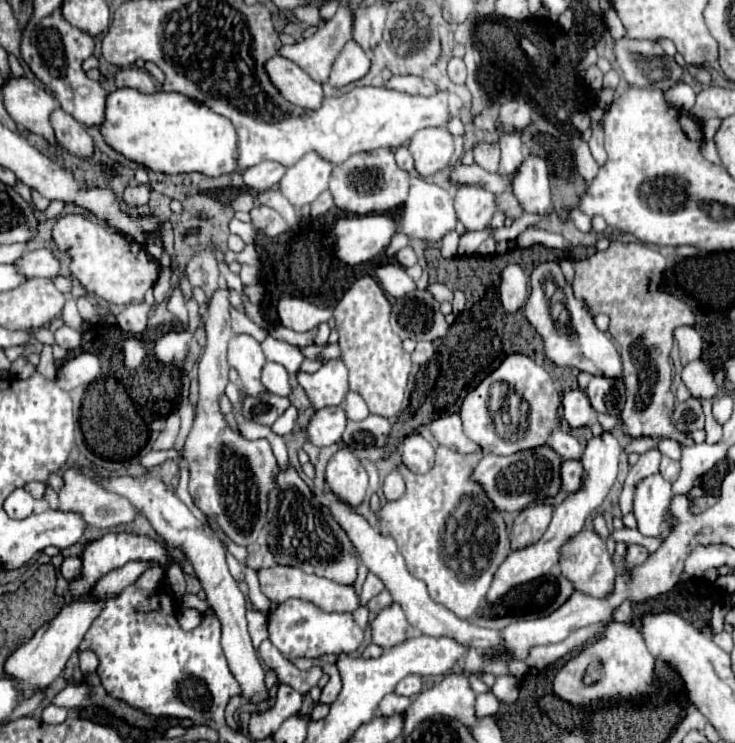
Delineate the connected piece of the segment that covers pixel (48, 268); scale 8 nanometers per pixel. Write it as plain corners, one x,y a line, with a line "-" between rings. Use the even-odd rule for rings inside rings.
49,250
25,252
23,258
13,262
13,266
19,266
19,274
27,274
27,278
31,276
53,278
57,276
57,270
59,270
59,262
51,256

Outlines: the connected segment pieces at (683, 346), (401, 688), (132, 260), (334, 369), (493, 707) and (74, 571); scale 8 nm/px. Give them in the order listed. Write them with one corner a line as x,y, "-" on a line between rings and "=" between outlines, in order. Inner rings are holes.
681,326
675,330
675,340
679,344
681,350
681,362
687,364
695,358
701,358
701,350
703,350
703,340
697,334
695,328
691,326
=
411,674
407,678
403,678
397,688
395,688
395,694
401,694
401,696
417,696
421,692
421,686
423,686
423,676
419,674
=
67,214
57,218
53,224
53,242
71,258
71,276
79,280
87,292
109,304
143,302
145,292
151,290
159,278
159,262
147,254
145,246
123,238
123,234
105,224
99,226
99,222
93,222
83,214
=
341,358
323,362
323,366
313,374
299,372
297,382
309,396
313,410
321,410
325,406
337,406
345,400
349,392
347,366
343,364
=
487,692
487,694
479,694
477,696
477,704
475,704
475,713
477,718
485,718
485,716
495,716
499,711
499,702
497,698
=
63,558
63,562
61,562
61,574
67,580
77,578
79,576
79,570
81,570
81,562
77,558

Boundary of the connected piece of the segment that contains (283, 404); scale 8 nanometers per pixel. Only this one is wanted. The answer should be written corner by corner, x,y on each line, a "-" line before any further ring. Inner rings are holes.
263,392
257,396
247,396
243,402
243,414
257,422
257,424
265,424
271,426
277,416
281,416
287,408
289,408
289,398
271,394
271,392

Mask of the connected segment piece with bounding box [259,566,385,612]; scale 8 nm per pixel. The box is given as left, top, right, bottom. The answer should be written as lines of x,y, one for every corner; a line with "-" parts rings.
273,566
273,568
261,568
259,570
259,582
261,582
261,590
267,598
271,598
273,602
285,602
289,598
301,598
301,600
309,600
313,604
317,604
321,610
325,612
353,612
359,606
367,606
367,602
371,600
371,596
379,594
385,586
383,582
369,572
361,592
357,592
353,586
347,584
337,584
331,582
329,578
323,576
315,576
315,574
305,574
303,570
295,568
295,566

